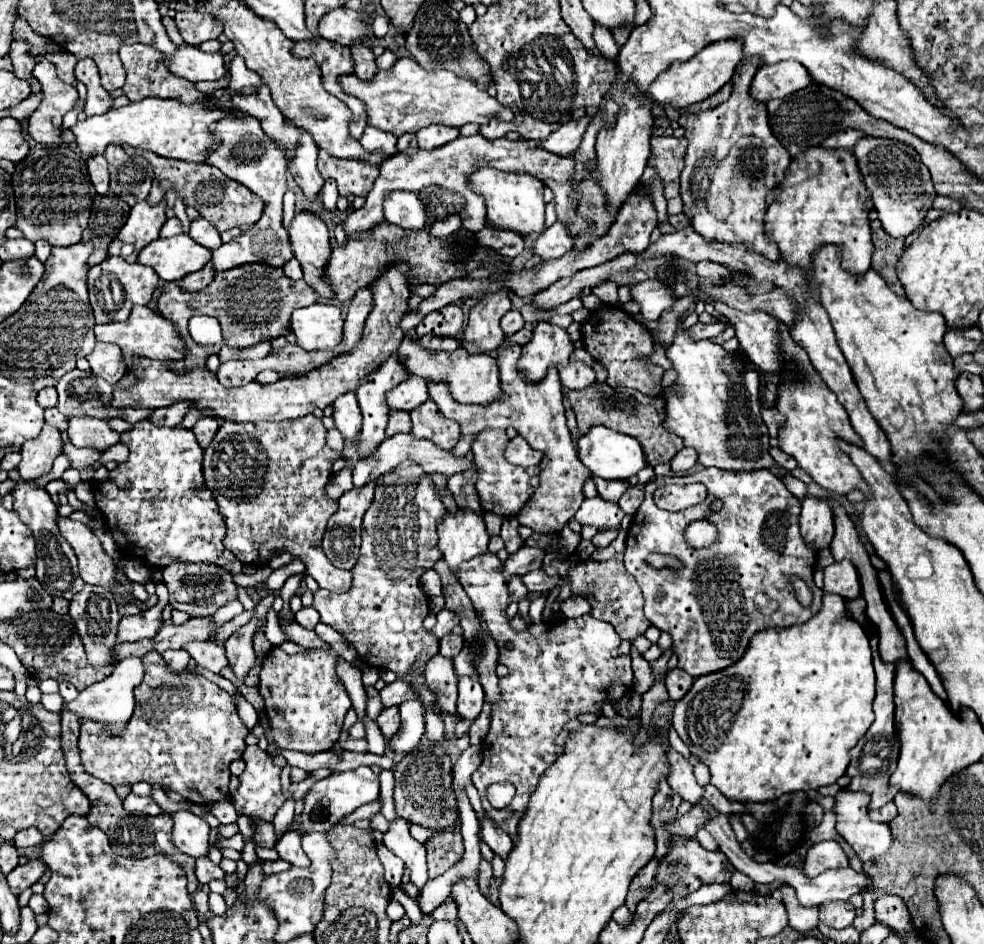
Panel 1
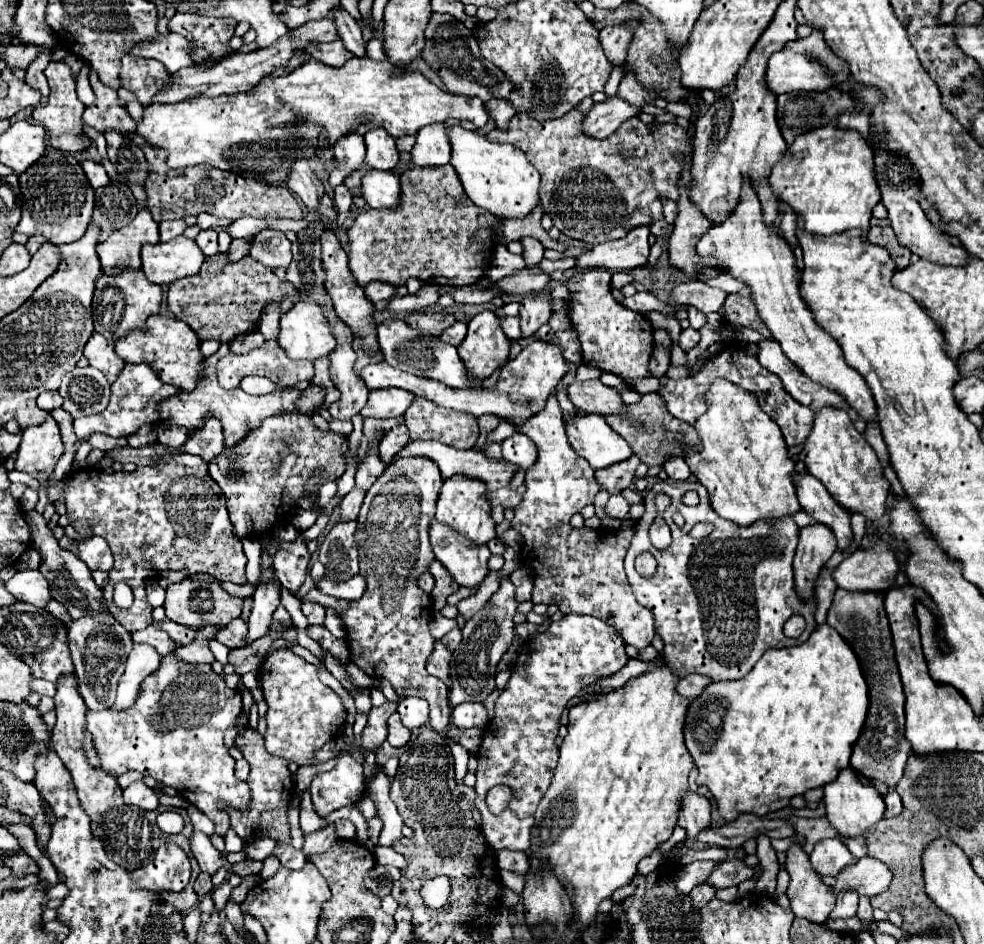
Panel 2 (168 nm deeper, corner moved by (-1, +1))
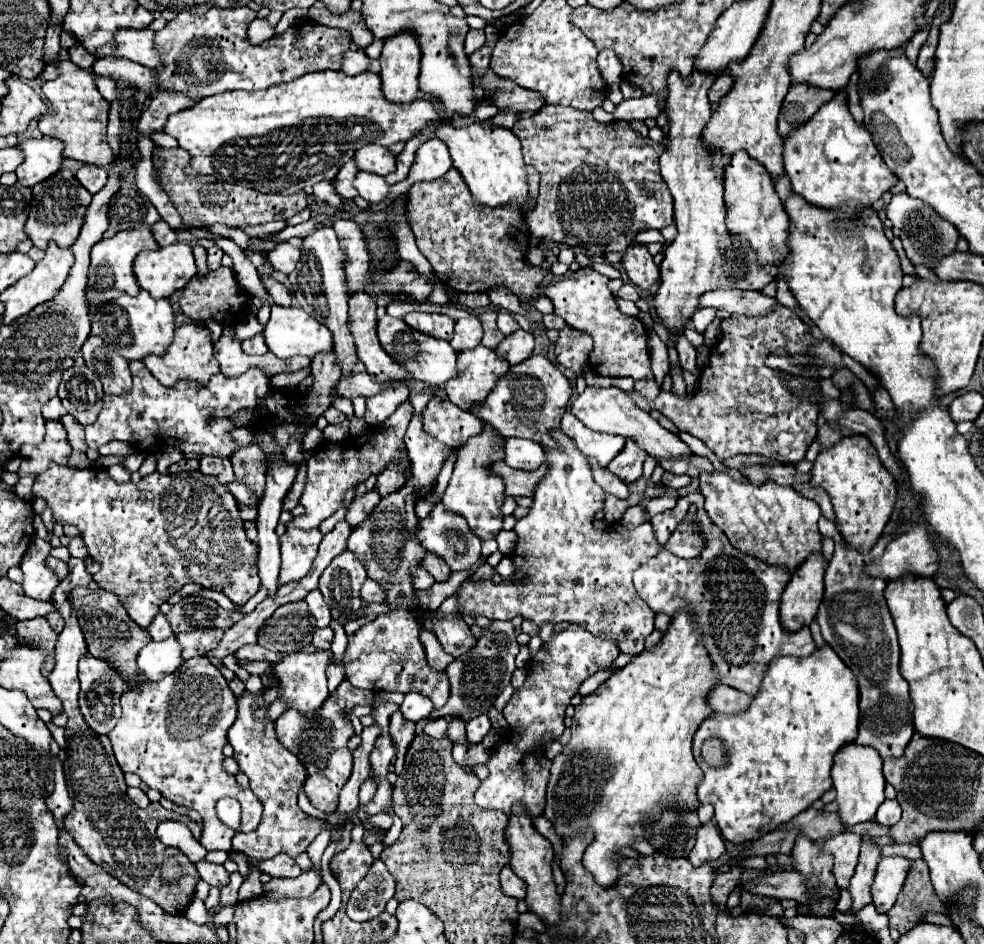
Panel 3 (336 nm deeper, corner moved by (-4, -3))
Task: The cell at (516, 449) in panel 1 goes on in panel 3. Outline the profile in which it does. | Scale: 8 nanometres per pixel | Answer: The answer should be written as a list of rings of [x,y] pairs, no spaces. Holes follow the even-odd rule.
[[[508,438],[504,444],[504,462],[510,468],[536,470],[544,462],[544,450],[532,440]]]

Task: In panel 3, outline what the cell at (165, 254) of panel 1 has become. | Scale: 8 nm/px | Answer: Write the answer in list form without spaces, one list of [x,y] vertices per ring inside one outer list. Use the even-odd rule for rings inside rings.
[[[184,242],[166,246],[166,248],[158,248],[158,250],[140,252],[138,260],[134,260],[134,274],[138,276],[140,288],[148,290],[150,296],[154,296],[154,298],[168,298],[176,290],[182,290],[196,272],[198,272],[198,268],[196,268],[194,256],[192,256],[192,248],[190,248],[190,244],[184,244]]]

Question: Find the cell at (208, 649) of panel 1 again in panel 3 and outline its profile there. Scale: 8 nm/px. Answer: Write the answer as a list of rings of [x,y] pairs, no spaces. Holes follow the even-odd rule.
[[[160,612],[154,620],[152,620],[152,624],[150,624],[150,628],[148,628],[148,632],[150,632],[150,636],[152,636],[152,640],[166,640],[166,638],[170,638],[170,636],[174,636],[174,630],[172,630],[172,626],[170,626],[170,622],[166,620],[166,616]]]

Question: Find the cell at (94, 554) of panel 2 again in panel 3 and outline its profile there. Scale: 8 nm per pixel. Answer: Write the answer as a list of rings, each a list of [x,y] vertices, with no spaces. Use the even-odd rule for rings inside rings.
[[[70,556],[68,564],[68,576],[58,584],[54,590],[54,606],[64,616],[66,626],[60,632],[60,638],[56,642],[56,666],[50,674],[50,686],[54,694],[60,698],[62,708],[68,716],[66,724],[66,760],[64,760],[64,772],[70,792],[76,794],[76,806],[70,816],[66,816],[64,828],[72,832],[78,846],[84,850],[84,854],[98,866],[102,866],[110,876],[124,882],[134,892],[154,900],[164,912],[168,914],[184,914],[184,910],[190,906],[194,896],[194,886],[200,880],[196,872],[196,864],[188,860],[184,852],[172,846],[164,846],[156,836],[156,826],[160,820],[180,820],[184,822],[194,838],[200,838],[202,828],[192,822],[188,816],[180,816],[172,810],[162,808],[158,802],[152,802],[146,810],[138,808],[128,796],[126,796],[126,782],[122,776],[122,770],[116,764],[112,746],[108,736],[96,734],[86,720],[82,718],[80,706],[78,706],[78,658],[86,654],[86,642],[82,636],[82,630],[78,622],[72,622],[72,608],[66,606],[66,596],[70,594],[70,588],[76,586],[88,586],[92,582],[92,574],[86,570],[86,564],[82,558]],[[164,856],[178,856],[182,860],[182,866],[186,866],[186,876],[178,884],[162,884],[160,880],[160,864]],[[186,856],[186,858],[184,858]]]

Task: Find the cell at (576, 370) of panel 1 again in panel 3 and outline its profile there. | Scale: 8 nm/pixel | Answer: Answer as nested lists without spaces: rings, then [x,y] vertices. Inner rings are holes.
[[[586,388],[570,406],[570,412],[582,420],[588,428],[606,434],[620,434],[624,438],[634,440],[642,450],[646,450],[654,458],[676,458],[690,454],[688,444],[684,444],[676,434],[662,428],[658,420],[654,420],[646,410],[640,410],[620,388]]]

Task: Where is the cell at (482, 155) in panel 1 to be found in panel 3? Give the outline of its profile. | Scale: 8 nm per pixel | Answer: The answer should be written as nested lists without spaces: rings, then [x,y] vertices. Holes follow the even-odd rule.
[[[546,104],[530,118],[516,120],[512,132],[522,142],[524,162],[540,174],[538,204],[526,218],[532,236],[556,244],[584,246],[590,254],[600,256],[604,252],[622,252],[634,242],[636,234],[674,222],[674,202],[658,166],[664,144],[636,134],[630,124],[602,124],[594,120],[592,112]]]

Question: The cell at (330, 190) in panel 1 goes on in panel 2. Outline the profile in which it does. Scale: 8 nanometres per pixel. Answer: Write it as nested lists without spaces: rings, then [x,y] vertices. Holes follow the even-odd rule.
[[[355,134],[343,136],[333,148],[333,156],[337,160],[337,166],[329,176],[329,184],[335,188],[335,186],[343,184],[343,180],[349,176],[349,172],[355,172],[363,166],[363,158],[365,158],[363,138],[355,136]]]

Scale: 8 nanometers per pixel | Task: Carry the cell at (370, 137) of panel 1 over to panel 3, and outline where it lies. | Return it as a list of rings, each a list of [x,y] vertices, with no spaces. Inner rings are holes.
[[[366,144],[354,154],[356,164],[364,172],[374,172],[380,176],[388,176],[396,172],[396,156],[380,144]]]

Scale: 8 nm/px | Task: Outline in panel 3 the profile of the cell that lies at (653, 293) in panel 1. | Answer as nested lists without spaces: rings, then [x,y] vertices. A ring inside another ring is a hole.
[[[718,288],[704,292],[700,296],[702,308],[716,308],[730,314],[746,314],[746,316],[758,316],[770,312],[774,308],[776,300],[768,298],[760,292],[750,290],[736,290],[736,288]]]

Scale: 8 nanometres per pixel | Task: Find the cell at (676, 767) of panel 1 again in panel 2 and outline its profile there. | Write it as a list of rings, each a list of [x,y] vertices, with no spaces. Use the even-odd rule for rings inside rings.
[[[689,792],[683,798],[679,826],[685,828],[687,838],[697,840],[697,834],[703,832],[703,828],[711,826],[711,802],[705,796]]]

